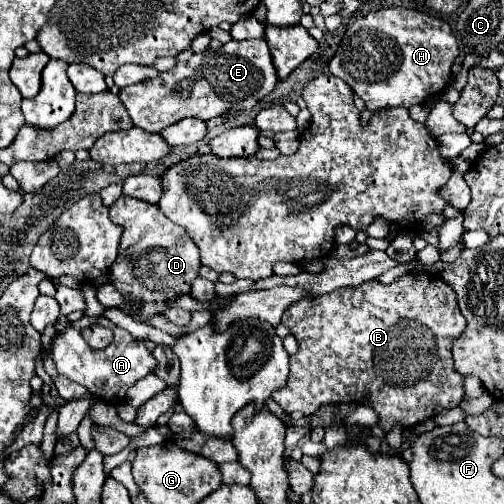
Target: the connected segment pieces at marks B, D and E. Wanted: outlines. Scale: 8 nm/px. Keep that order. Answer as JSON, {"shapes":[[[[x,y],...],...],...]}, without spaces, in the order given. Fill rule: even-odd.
{"shapes":[[[[405,274],[401,278],[397,278],[393,284],[379,284],[377,280],[369,280],[361,286],[351,286],[351,288],[345,288],[345,290],[333,290],[333,294],[323,294],[323,296],[317,296],[317,298],[311,298],[311,300],[299,300],[295,304],[291,304],[283,318],[281,318],[281,324],[289,326],[291,328],[291,334],[297,338],[299,342],[299,352],[289,356],[289,380],[287,380],[287,386],[273,392],[273,400],[287,412],[295,412],[295,410],[301,410],[305,416],[307,414],[313,414],[317,412],[321,406],[325,404],[341,404],[341,402],[359,402],[363,396],[369,396],[371,398],[371,408],[377,410],[377,414],[381,416],[381,422],[379,426],[389,432],[397,422],[401,422],[405,428],[411,428],[419,422],[425,422],[425,420],[431,420],[435,418],[437,414],[441,414],[441,410],[449,410],[449,408],[455,408],[459,406],[459,402],[463,400],[463,376],[453,368],[453,360],[451,360],[451,346],[453,342],[461,336],[461,330],[465,330],[465,318],[457,306],[457,294],[453,294],[453,288],[437,278],[435,274]]],[[[121,196],[109,208],[109,216],[115,224],[125,228],[117,260],[109,268],[111,284],[117,286],[117,290],[129,298],[129,302],[145,302],[145,310],[137,310],[133,318],[149,324],[153,316],[169,310],[169,298],[173,298],[173,294],[189,294],[191,282],[199,276],[201,268],[199,248],[181,226],[165,218],[157,204]]],[[[231,40],[219,50],[209,48],[203,54],[195,54],[185,64],[177,62],[169,72],[159,74],[159,78],[121,88],[119,98],[135,126],[147,132],[159,132],[187,116],[211,120],[221,112],[249,110],[263,96],[271,94],[277,82],[279,78],[265,40]]]]}

